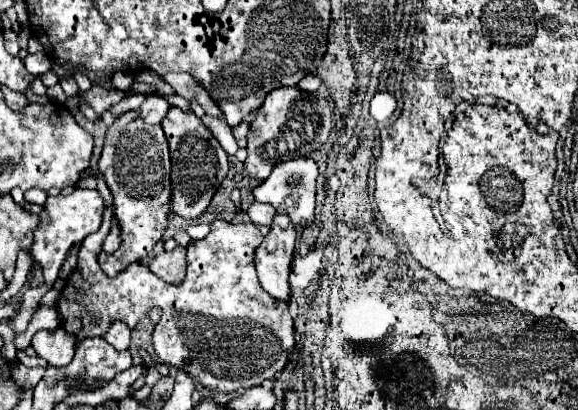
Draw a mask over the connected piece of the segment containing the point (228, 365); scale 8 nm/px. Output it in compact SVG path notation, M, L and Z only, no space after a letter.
M105 209L105 215L103 215L103 223L99 227L99 231L95 231L91 237L85 237L83 243L81 243L81 249L77 253L77 267L75 271L69 275L69 279L65 281L65 287L61 289L61 295L59 295L59 301L57 301L57 311L59 311L59 321L61 321L61 329L65 329L67 333L71 333L75 337L75 345L81 345L83 339L91 339L91 337L103 337L107 333L107 329L111 327L113 321L123 321L129 325L129 329L135 329L137 321L149 313L149 309L153 307L159 307L163 311L161 315L161 331L153 331L153 347L155 347L155 353L157 357L167 363L167 365L173 365L185 373L189 373L195 381L199 381L203 387L207 389L217 389L221 393L237 393L237 391L243 391L243 389L249 389L249 387L257 387L261 385L265 379L273 379L275 373L279 373L285 363L287 363L287 351L293 349L295 345L295 339L293 339L293 317L289 315L289 305L285 301L279 301L275 297L271 297L267 291L263 291L263 287L259 285L259 277L257 277L257 271L255 271L255 251L259 247L259 243L263 241L263 235L259 231L257 225L253 223L241 223L241 225L233 225L233 223L227 223L227 221L213 221L211 223L211 233L205 237L205 239L199 239L199 241L191 241L187 245L187 277L181 285L169 285L165 283L163 279L159 279L155 273L149 271L147 265L143 263L129 263L117 277L109 279L101 269L99 269L99 263L97 263L97 255L101 253L101 243L105 241L109 229L111 229L111 217L113 217L113 211L111 209Z

